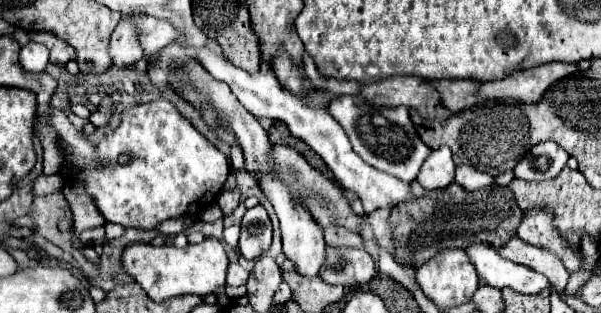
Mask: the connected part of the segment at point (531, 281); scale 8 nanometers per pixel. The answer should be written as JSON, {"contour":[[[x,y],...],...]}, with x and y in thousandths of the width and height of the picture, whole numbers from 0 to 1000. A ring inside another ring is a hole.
{"contour":[[[785,776],[772,802],[779,808],[797,888],[809,911],[829,923],[850,917],[869,939],[892,939],[915,917],[915,904],[908,898],[908,885],[902,885],[902,872],[889,872],[885,859],[855,847],[852,834],[829,821],[829,808],[815,796],[812,776]]]}

